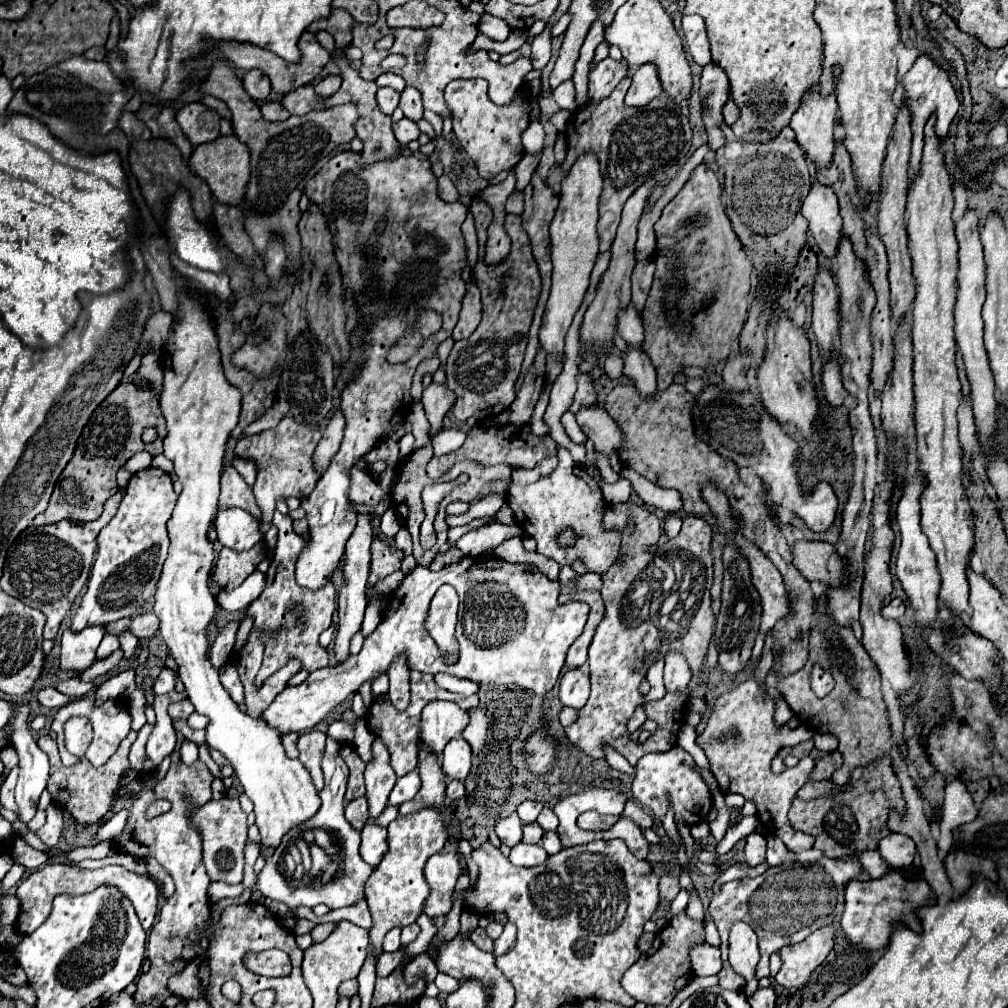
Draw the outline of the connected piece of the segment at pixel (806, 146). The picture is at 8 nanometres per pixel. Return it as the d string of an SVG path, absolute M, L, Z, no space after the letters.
M815 86L805 98L801 108L791 118L791 130L795 132L795 142L811 158L811 162L821 170L833 160L833 126L837 116L837 102L833 96L823 98L819 86Z

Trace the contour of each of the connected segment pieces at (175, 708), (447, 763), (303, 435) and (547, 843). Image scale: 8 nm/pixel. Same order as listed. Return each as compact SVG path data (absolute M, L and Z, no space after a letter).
M181 700L181 702L173 702L169 704L169 714L171 718L187 718L189 714L193 714L193 704L189 700Z
M457 736L453 738L443 752L443 772L449 778L465 780L471 770L471 746L465 742L465 738Z
M285 416L277 428L265 430L261 434L241 438L237 442L235 454L241 458L255 460L257 464L257 482L253 486L255 500L259 502L263 516L273 516L275 512L275 502L277 498L305 498L311 494L311 490L319 482L319 474L313 470L313 450L317 448L317 442L321 440L321 430L319 428L309 428L305 424L295 422L291 416Z
M543 832L541 838L541 846L547 850L547 854L557 854L561 850L561 842L559 836L555 832Z

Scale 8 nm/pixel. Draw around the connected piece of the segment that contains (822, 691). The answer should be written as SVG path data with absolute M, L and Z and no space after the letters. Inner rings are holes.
M813 666L813 670L811 670L811 686L817 686L817 696L823 698L833 690L833 676L829 672L823 672L821 666Z

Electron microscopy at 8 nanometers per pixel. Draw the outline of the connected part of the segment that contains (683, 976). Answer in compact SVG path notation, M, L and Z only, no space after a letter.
M685 912L677 914L667 926L663 926L657 932L653 946L642 953L639 960L623 974L621 978L623 990L629 996L633 996L637 1002L645 1002L651 1006L655 1004L669 1006L673 998L677 996L677 992L683 990L691 982L693 972L691 972L689 952L693 946L703 944L703 942L705 942L705 924L691 920Z

